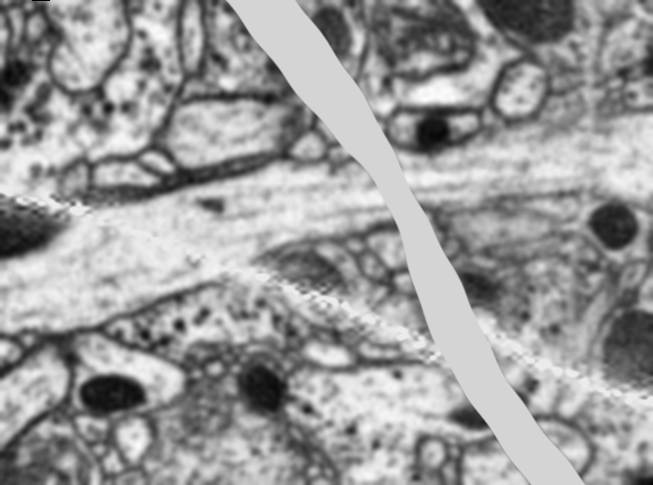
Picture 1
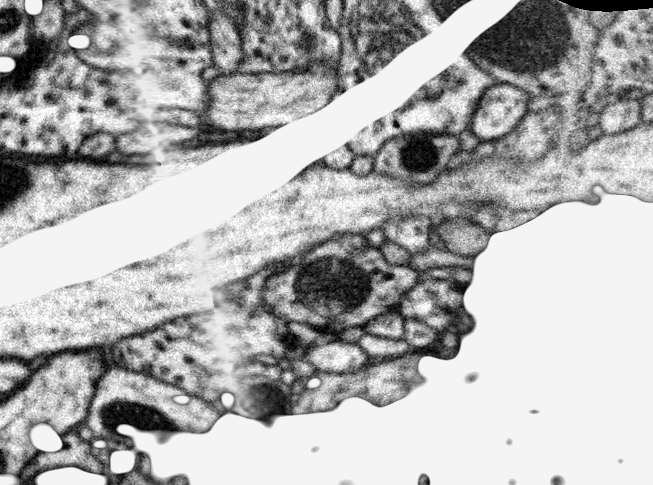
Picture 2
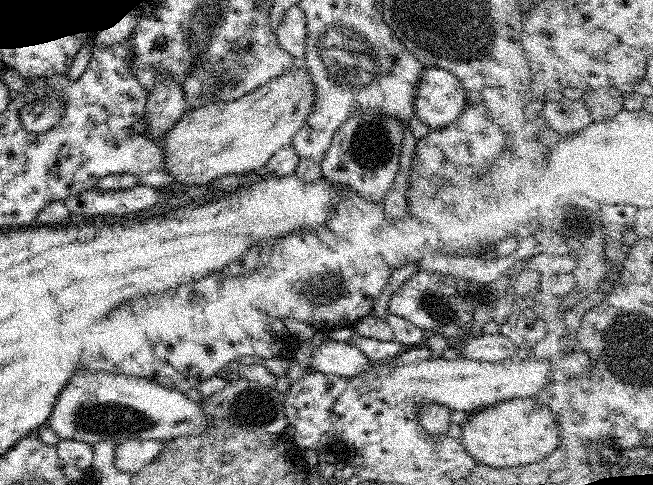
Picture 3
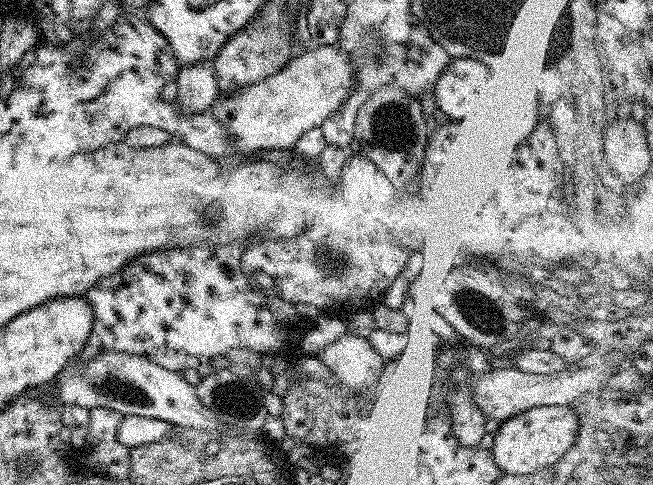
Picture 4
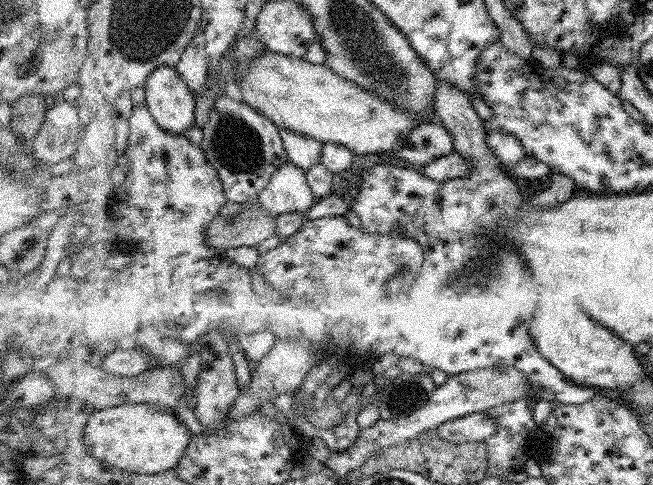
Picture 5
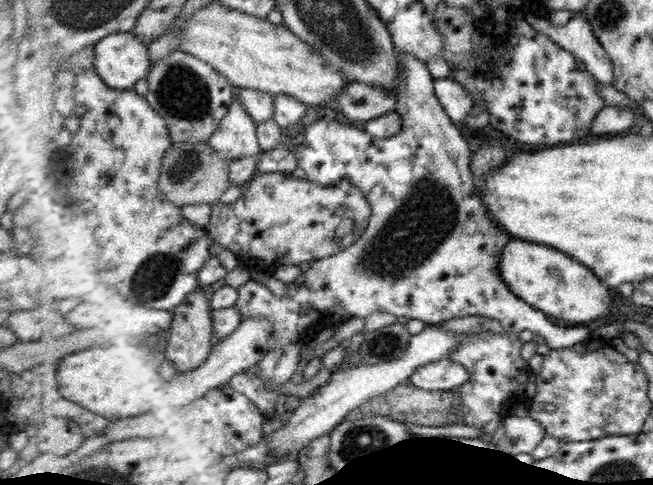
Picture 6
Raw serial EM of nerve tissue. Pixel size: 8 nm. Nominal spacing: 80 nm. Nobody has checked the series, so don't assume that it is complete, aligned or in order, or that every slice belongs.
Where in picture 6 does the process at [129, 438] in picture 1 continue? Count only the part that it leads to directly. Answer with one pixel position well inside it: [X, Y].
[444, 376]

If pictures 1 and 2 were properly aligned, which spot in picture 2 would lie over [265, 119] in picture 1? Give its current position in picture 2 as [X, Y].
[290, 93]

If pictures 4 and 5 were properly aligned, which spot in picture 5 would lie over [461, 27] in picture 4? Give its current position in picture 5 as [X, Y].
[162, 36]

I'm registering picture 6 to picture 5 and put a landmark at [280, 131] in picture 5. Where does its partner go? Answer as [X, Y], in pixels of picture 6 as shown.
[230, 81]

